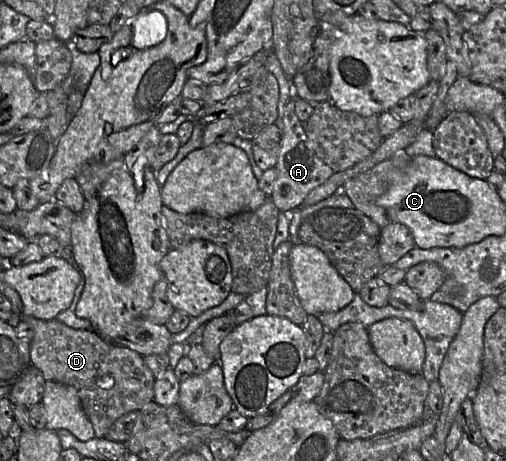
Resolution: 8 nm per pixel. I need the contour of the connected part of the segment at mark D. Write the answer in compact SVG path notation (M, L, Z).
M23 317L22 321L30 323L34 329L30 345L31 365L42 372L46 381L60 382L77 390L95 437L105 438L118 418L141 410L153 400L155 378L143 356L136 351L105 340L94 330L73 329L56 318Z

